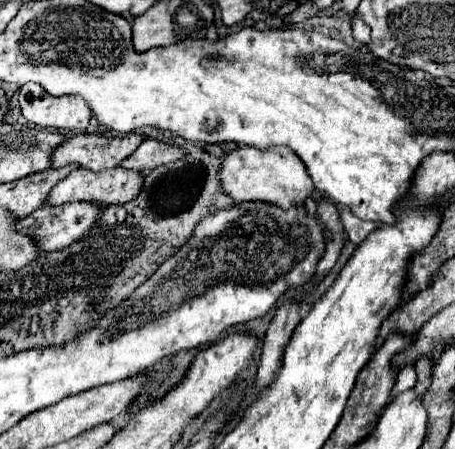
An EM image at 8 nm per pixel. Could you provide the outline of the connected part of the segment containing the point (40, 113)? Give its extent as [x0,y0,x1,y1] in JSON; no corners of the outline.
[20,82,90,130]

